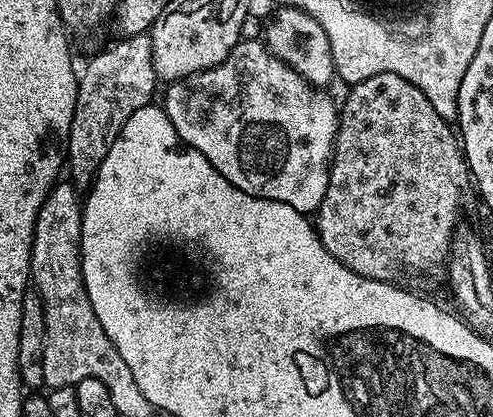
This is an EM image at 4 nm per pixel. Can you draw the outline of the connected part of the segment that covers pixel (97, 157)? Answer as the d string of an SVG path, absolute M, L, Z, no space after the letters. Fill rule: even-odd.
M149 34L128 35L117 40L107 51L102 51L78 75L76 109L72 113L70 136L64 144L68 160L68 175L75 187L89 188L94 182L98 166L108 157L112 141L124 129L124 121L136 113L136 109L151 106L154 86L160 83L154 72L154 58Z

